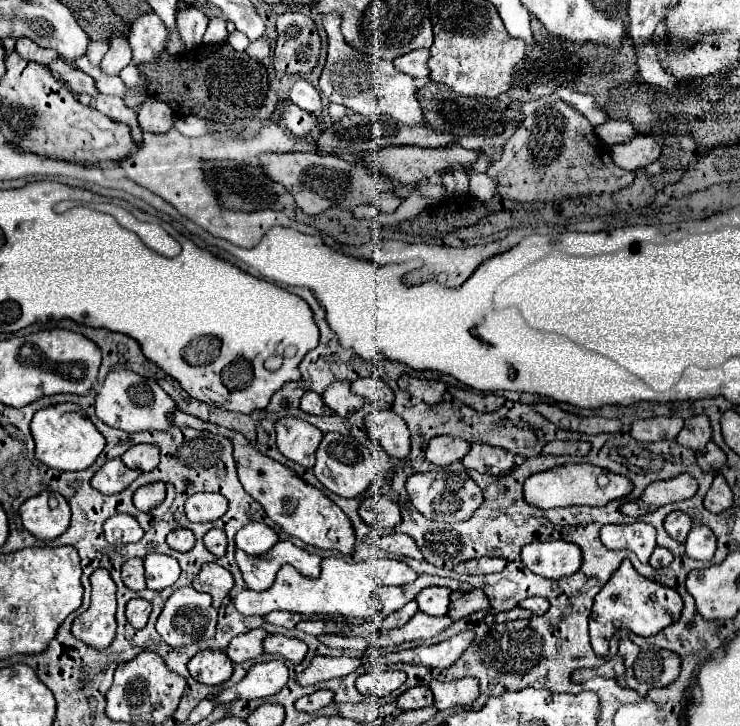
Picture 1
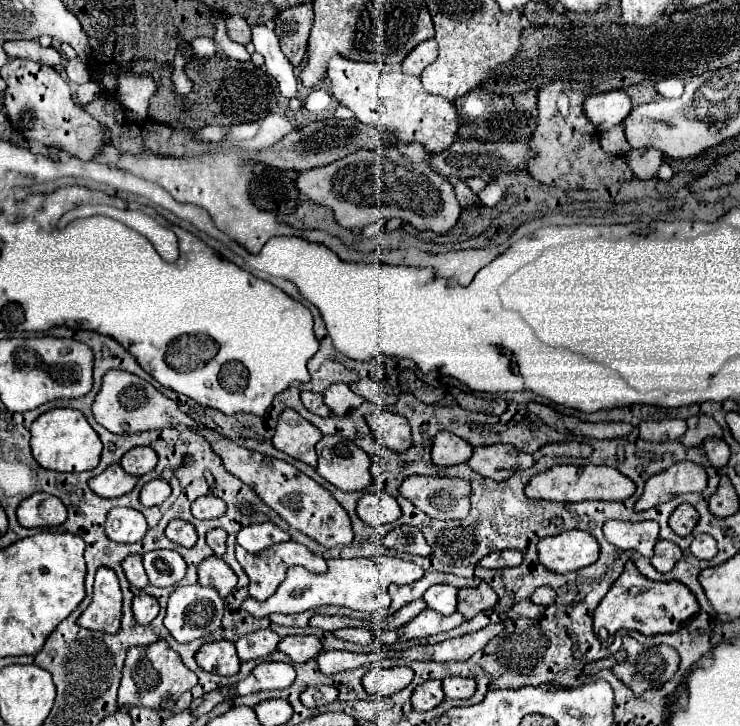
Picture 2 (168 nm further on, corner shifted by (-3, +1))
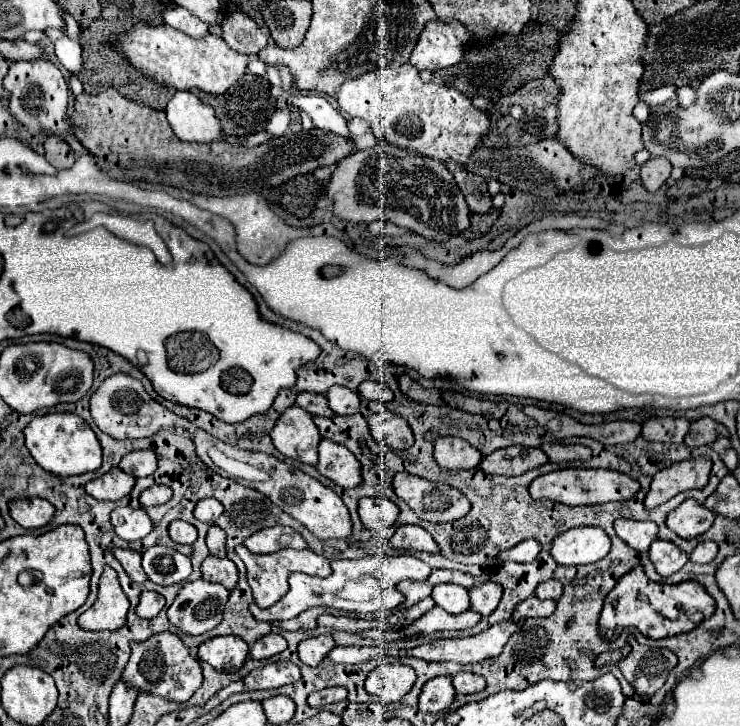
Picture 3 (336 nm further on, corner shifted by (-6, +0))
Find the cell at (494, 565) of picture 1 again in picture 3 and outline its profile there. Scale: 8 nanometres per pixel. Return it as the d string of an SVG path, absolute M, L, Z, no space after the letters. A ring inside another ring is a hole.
M527 539L515 547L511 547L509 551L501 551L497 557L501 561L515 561L515 563L531 563L535 561L537 553L541 551L539 543L535 539Z

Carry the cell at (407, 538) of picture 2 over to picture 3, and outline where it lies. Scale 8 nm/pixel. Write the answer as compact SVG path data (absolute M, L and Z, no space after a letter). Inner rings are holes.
M401 525L395 535L391 537L391 545L395 549L403 549L403 551L427 551L427 553L439 553L437 543L433 541L433 537L417 525Z

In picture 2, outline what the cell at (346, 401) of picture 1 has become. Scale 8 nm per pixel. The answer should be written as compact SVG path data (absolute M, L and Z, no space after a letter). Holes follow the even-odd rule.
M332 384L326 392L324 392L324 402L326 406L336 414L336 416L348 416L350 412L354 412L364 400L360 396L356 396L348 384Z

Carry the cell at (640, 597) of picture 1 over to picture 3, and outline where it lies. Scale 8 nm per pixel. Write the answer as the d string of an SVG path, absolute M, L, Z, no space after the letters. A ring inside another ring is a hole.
M637 565L629 573L625 573L613 591L605 597L605 605L599 617L599 635L605 637L607 631L621 631L625 627L637 627L649 639L663 639L679 633L691 631L695 623L695 615L707 619L715 611L713 597L695 581L683 581L675 585L655 583L651 581L643 567Z

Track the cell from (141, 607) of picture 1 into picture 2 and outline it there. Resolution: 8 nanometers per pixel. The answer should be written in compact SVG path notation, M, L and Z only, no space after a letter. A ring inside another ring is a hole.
M140 592L132 600L132 612L138 624L150 624L158 616L158 600L146 592Z

